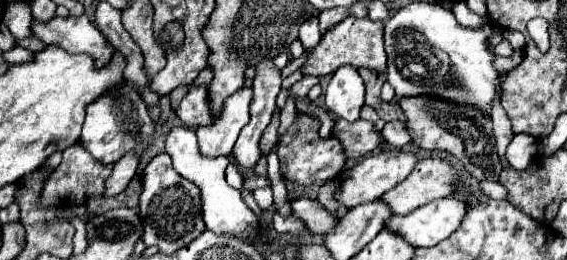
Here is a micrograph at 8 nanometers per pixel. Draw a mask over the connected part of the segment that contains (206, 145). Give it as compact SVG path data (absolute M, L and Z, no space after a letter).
M244 86L238 94L232 94L220 118L212 126L198 126L200 132L200 154L208 158L216 158L220 154L230 154L232 146L238 140L240 130L248 124L248 106L252 100L252 87Z

